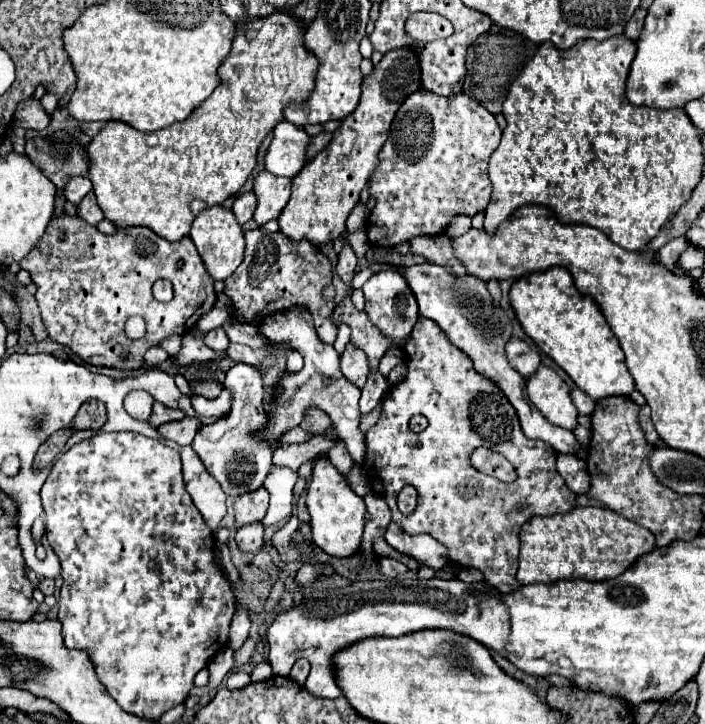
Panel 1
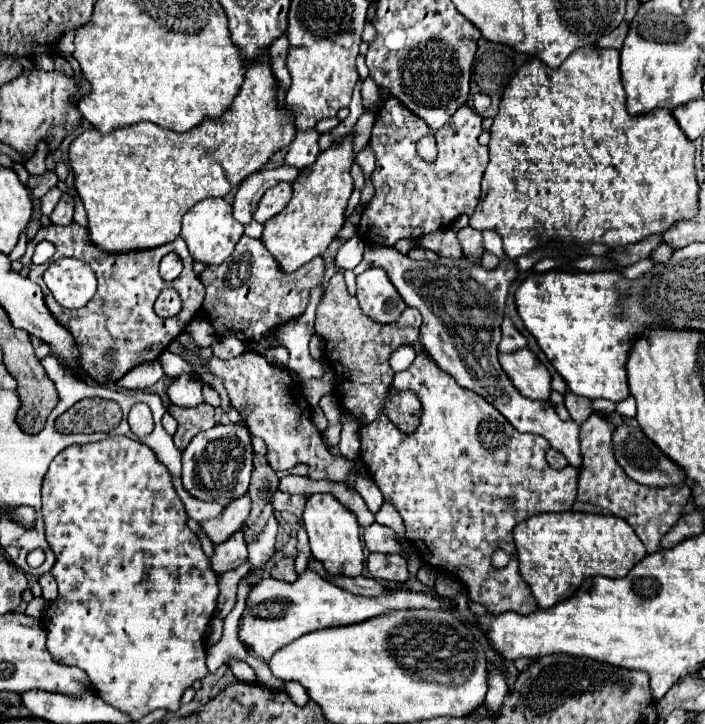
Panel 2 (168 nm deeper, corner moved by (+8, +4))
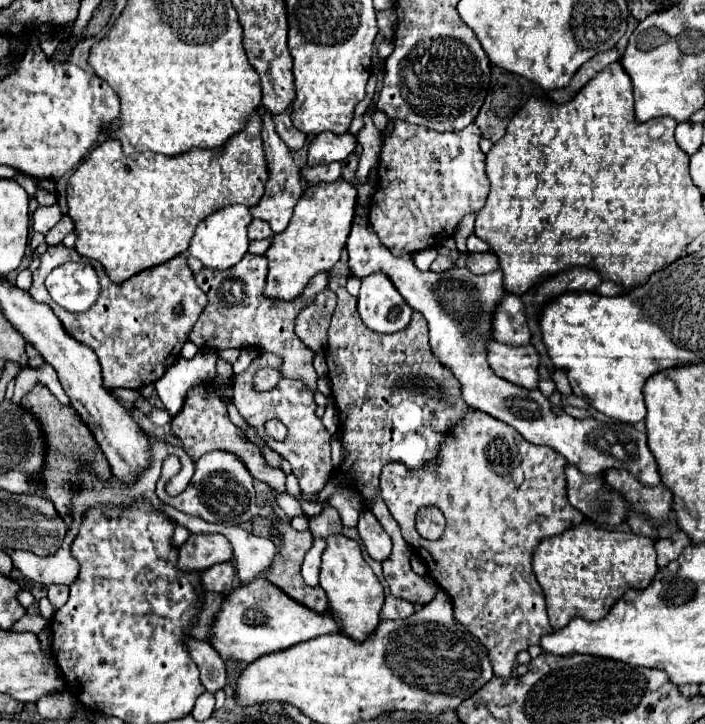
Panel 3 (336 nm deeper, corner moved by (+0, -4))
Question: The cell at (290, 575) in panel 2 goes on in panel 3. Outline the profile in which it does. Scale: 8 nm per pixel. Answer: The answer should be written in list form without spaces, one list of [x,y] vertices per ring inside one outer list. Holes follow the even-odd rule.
[[[277,518],[277,520],[275,520],[275,530],[277,530],[279,536],[281,536],[281,546],[277,548],[275,558],[273,558],[271,566],[269,566],[269,570],[265,572],[265,578],[267,578],[271,584],[275,584],[277,588],[281,588],[287,596],[291,596],[291,600],[299,600],[299,604],[305,604],[309,610],[313,610],[313,612],[317,612],[317,614],[325,614],[325,612],[327,612],[327,596],[325,596],[325,592],[323,592],[323,588],[321,588],[321,586],[311,588],[311,586],[307,586],[307,584],[303,582],[303,578],[301,578],[303,556],[307,554],[307,550],[309,550],[311,544],[313,544],[311,532],[309,532],[309,530],[307,530],[307,532],[297,532],[297,530],[293,530],[287,518]]]

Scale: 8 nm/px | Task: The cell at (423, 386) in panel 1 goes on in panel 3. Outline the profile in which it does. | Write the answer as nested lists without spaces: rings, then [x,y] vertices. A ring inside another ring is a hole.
[[[471,410],[457,428],[445,434],[437,460],[419,470],[407,470],[403,464],[391,462],[385,464],[381,472],[381,498],[397,520],[403,540],[425,562],[427,572],[451,598],[455,620],[487,648],[495,676],[509,678],[517,654],[531,644],[539,644],[539,636],[553,630],[545,612],[545,596],[531,562],[541,540],[557,536],[583,522],[583,516],[567,502],[565,464],[567,460],[557,450],[549,446],[533,446],[523,440],[515,428],[501,424],[501,420],[493,420],[493,416],[485,412]],[[431,504],[441,508],[447,518],[445,534],[437,542],[421,538],[415,530],[417,510]]]

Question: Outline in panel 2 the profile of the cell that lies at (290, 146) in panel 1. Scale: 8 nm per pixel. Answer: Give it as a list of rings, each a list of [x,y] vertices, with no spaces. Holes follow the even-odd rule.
[[[297,130],[295,140],[291,142],[287,154],[285,154],[285,166],[293,166],[297,170],[303,170],[311,166],[319,154],[319,132],[317,130]]]

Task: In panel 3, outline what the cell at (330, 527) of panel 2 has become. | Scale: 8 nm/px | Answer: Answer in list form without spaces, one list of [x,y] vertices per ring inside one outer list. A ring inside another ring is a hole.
[[[343,534],[327,538],[319,584],[327,594],[329,612],[335,616],[339,630],[355,642],[365,642],[365,638],[369,638],[381,622],[381,606],[385,600],[385,592],[371,566],[363,560],[357,542],[349,540]]]

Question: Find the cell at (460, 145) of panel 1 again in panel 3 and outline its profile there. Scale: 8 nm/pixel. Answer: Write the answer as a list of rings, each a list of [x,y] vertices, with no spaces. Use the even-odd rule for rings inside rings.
[[[395,120],[395,128],[385,138],[379,160],[381,192],[377,184],[369,208],[369,224],[393,256],[415,254],[419,250],[431,248],[433,244],[451,236],[451,232],[455,232],[457,224],[465,214],[479,212],[485,206],[489,194],[489,180],[485,174],[485,154],[479,148],[479,140],[481,132],[477,124],[469,124],[459,132],[435,132]]]

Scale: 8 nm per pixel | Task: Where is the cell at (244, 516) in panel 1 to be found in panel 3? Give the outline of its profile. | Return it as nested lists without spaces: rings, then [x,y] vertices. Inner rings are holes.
[[[191,534],[181,546],[177,556],[177,568],[181,572],[203,572],[213,564],[227,562],[231,558],[231,544],[221,534]]]

